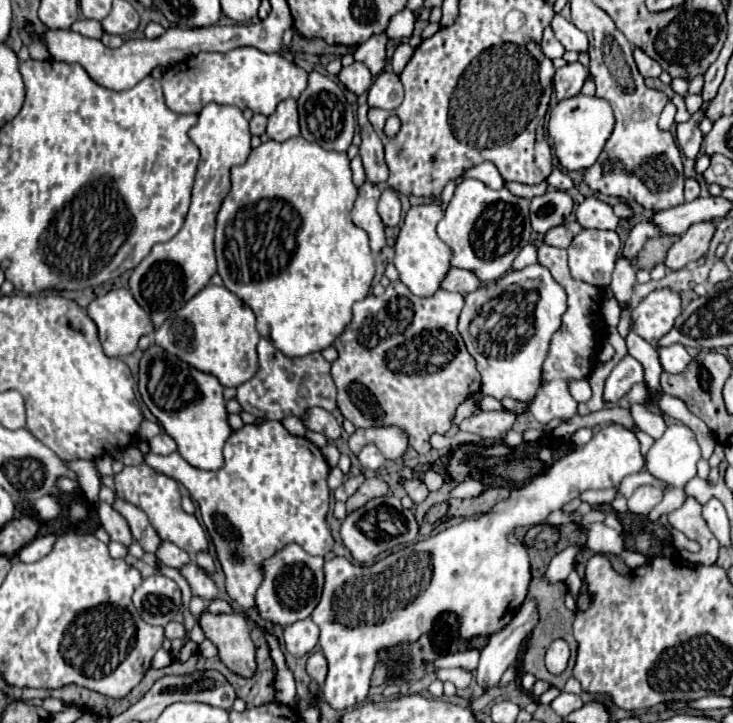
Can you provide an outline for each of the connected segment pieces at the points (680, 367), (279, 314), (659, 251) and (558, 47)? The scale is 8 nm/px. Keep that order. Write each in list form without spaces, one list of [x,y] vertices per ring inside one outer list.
[[[684,345],[660,347],[658,355],[660,355],[660,363],[662,363],[664,371],[668,371],[668,373],[684,373],[692,361],[692,357]]]
[[[292,137],[282,143],[270,139],[262,143],[258,149],[254,149],[244,165],[232,167],[232,189],[230,189],[230,195],[222,203],[222,209],[218,213],[218,223],[216,223],[218,275],[224,279],[224,287],[230,289],[234,295],[238,295],[242,303],[254,311],[258,333],[264,339],[272,341],[272,345],[288,357],[304,357],[308,353],[322,351],[334,345],[334,341],[344,333],[346,325],[352,321],[352,305],[358,299],[364,299],[370,291],[370,283],[374,277],[374,259],[372,259],[372,251],[368,245],[368,233],[350,221],[350,211],[356,201],[356,195],[358,195],[358,189],[352,183],[350,161],[346,153],[324,151],[318,143],[310,143],[304,137]]]
[[[660,235],[660,237],[648,239],[644,249],[640,251],[640,255],[636,259],[636,267],[638,269],[646,269],[646,271],[654,269],[654,265],[658,265],[658,263],[662,263],[666,259],[666,253],[672,247],[672,243],[676,243],[676,239],[678,239],[676,235],[674,237]]]
[[[550,27],[544,29],[544,39],[542,39],[542,53],[550,59],[562,57],[564,55],[564,45],[554,37],[554,31]]]

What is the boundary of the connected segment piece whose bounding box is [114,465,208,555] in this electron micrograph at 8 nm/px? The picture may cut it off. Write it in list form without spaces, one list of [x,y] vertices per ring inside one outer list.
[[[136,465],[136,467],[124,467],[120,473],[116,473],[114,483],[116,483],[118,499],[124,499],[124,501],[136,505],[138,509],[142,509],[148,515],[152,527],[158,531],[162,541],[170,541],[170,543],[186,549],[190,555],[196,555],[198,551],[208,549],[206,531],[194,515],[188,515],[182,509],[180,489],[174,479],[152,471],[148,465]]]

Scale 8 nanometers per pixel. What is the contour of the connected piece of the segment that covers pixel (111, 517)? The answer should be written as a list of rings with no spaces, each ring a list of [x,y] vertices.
[[[96,501],[94,503],[96,509],[98,509],[98,517],[100,517],[100,523],[102,527],[110,533],[110,537],[122,545],[130,545],[132,543],[132,533],[130,533],[130,527],[126,523],[126,519],[112,509],[112,505],[104,503],[104,501]]]

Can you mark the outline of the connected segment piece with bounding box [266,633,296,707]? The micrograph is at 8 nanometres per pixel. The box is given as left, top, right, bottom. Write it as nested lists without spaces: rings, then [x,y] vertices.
[[[266,633],[266,639],[268,639],[270,647],[272,647],[270,655],[272,655],[272,659],[274,659],[274,663],[276,663],[276,671],[278,671],[278,673],[276,673],[276,701],[278,701],[278,703],[284,703],[284,705],[288,705],[288,707],[294,707],[294,703],[296,703],[294,677],[292,677],[290,669],[288,669],[286,663],[284,663],[284,655],[282,655],[282,651],[280,651],[280,647],[278,647],[278,641],[276,641],[270,633]]]

